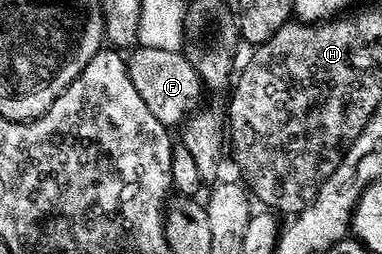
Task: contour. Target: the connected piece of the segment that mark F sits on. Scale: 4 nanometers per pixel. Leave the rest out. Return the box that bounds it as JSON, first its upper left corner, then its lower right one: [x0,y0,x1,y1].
[128,46,204,127]

